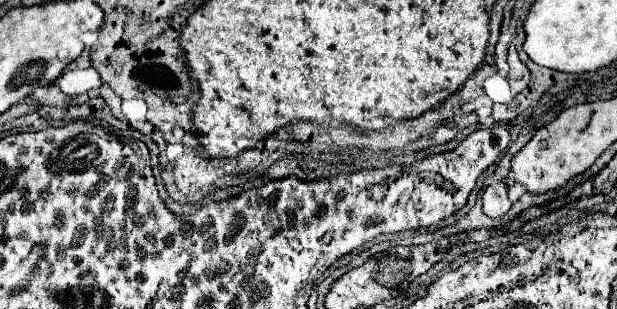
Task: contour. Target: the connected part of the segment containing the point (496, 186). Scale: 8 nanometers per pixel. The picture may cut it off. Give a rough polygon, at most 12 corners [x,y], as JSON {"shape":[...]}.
{"shape":[[492,182],[484,190],[484,214],[498,218],[510,210],[506,184]]}

